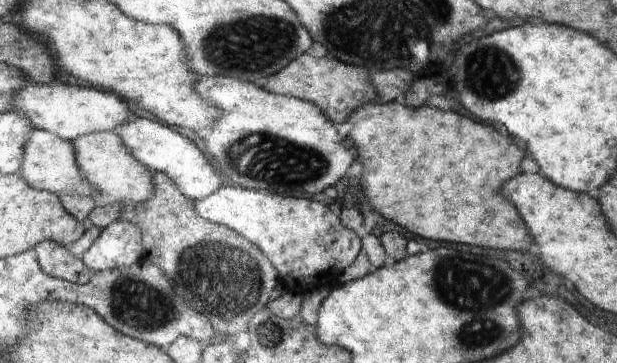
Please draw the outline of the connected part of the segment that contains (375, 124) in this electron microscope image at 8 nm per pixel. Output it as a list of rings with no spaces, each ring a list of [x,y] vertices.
[[[397,102],[365,104],[365,108],[353,116],[353,124],[349,138],[361,148],[365,160],[365,194],[379,214],[401,224],[415,236],[431,240],[527,250],[533,240],[529,229],[521,220],[520,212],[501,194],[501,186],[521,173],[521,146],[513,138],[505,138],[493,126],[457,112],[441,112],[429,106],[407,108]]]

